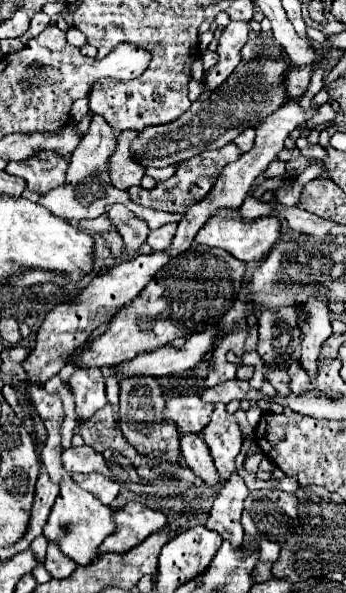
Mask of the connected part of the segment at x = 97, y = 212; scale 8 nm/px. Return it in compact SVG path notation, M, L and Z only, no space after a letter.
M95 114L85 138L77 146L77 150L71 154L71 164L69 164L69 170L67 170L65 184L47 192L47 194L43 194L39 198L39 204L49 208L53 214L57 214L63 220L97 218L105 212L105 206L119 202L119 204L125 204L135 216L143 218L149 224L151 230L159 228L159 226L165 226L167 222L179 222L183 218L183 214L165 214L165 212L155 212L155 210L149 210L149 208L141 208L139 204L129 200L127 192L121 192L121 190L117 192L117 188L111 186L109 172L107 172L107 158L115 150L115 140L117 138L113 134L113 128L105 122L105 118Z

